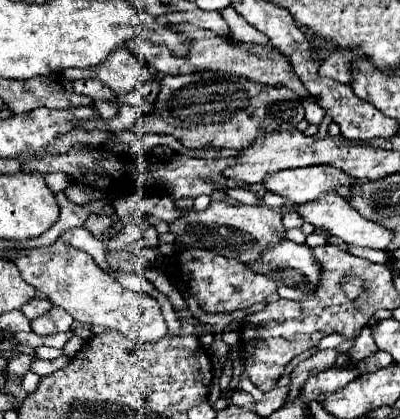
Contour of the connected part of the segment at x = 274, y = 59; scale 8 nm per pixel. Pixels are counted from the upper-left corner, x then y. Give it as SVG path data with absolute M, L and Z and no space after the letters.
M181 24L177 28L179 32L183 32L187 38L193 40L191 44L191 50L185 58L179 58L179 56L173 56L171 50L163 48L163 46L155 46L151 42L147 42L147 38L131 38L127 40L127 48L141 60L141 62L147 62L151 66L155 66L157 72L161 74L193 74L193 72L201 72L201 70L213 70L213 72L229 72L229 74L237 74L237 76L243 76L251 82L261 82L261 84L279 84L279 86L287 86L291 92L299 94L301 100L307 100L307 102L315 102L315 98L311 98L311 94L307 94L307 90L303 88L303 84L299 82L299 78L295 76L293 72L293 66L291 62L279 54L275 50L275 54L265 54L265 46L257 46L257 44L247 44L247 42L233 42L231 38L225 38L225 36L219 36L211 30L203 30L203 28L197 28L193 24Z

